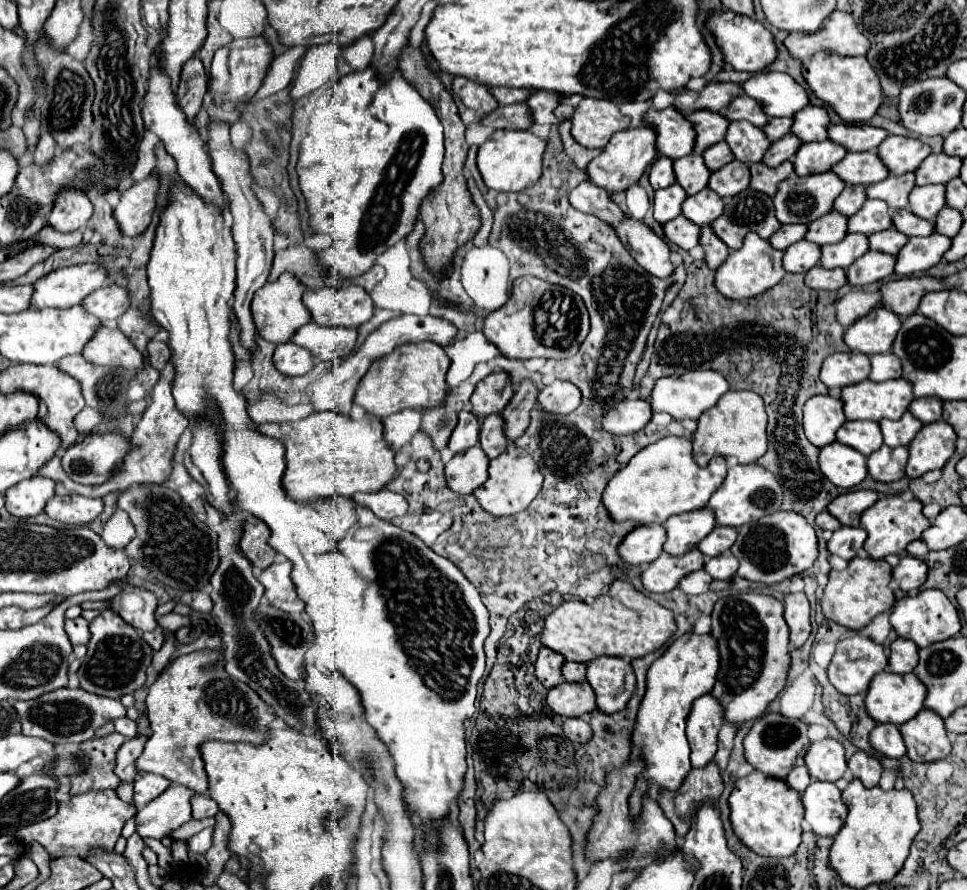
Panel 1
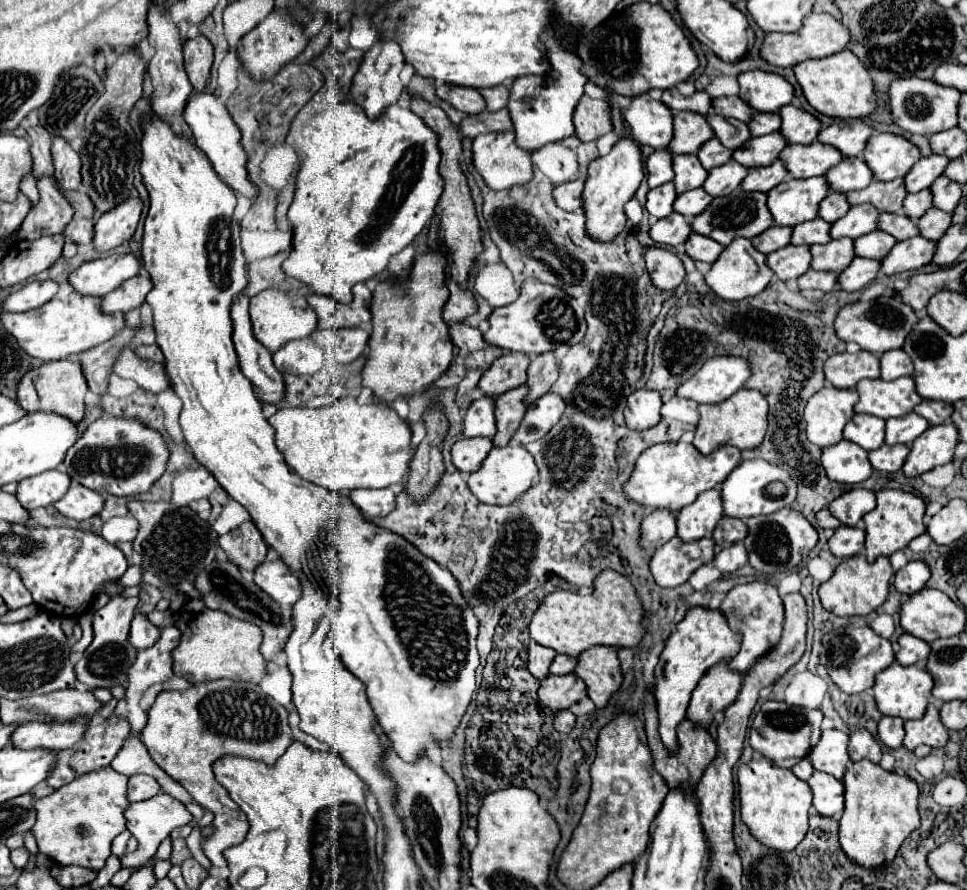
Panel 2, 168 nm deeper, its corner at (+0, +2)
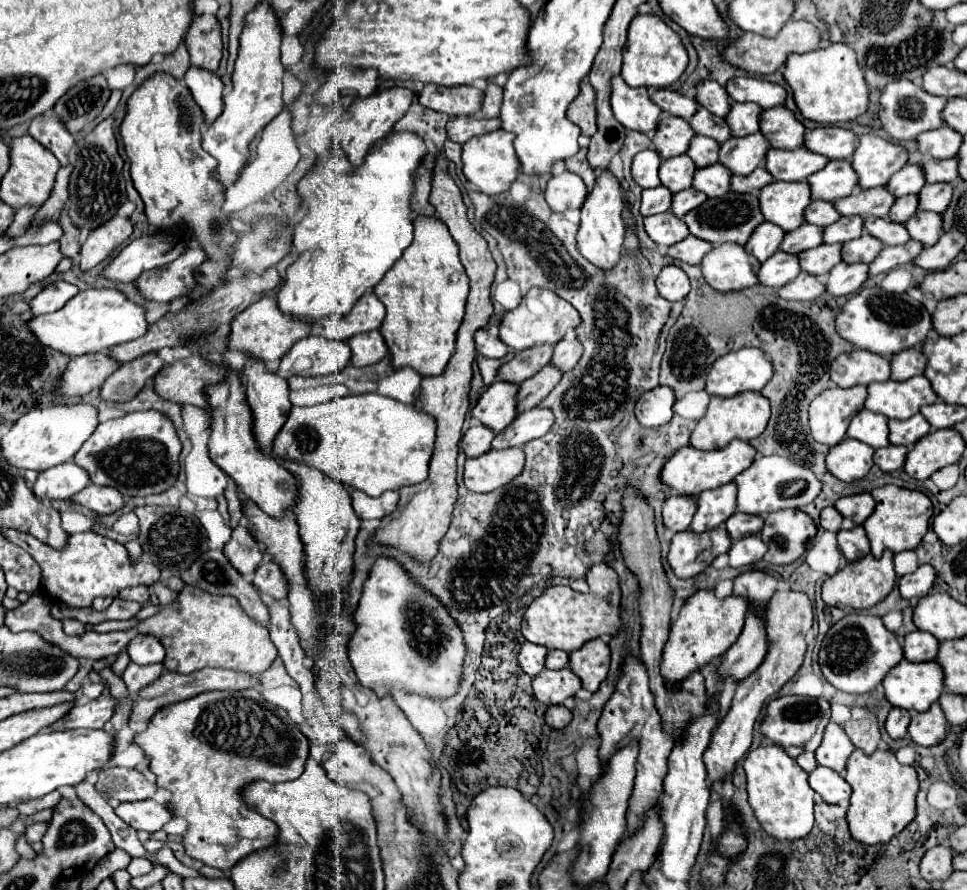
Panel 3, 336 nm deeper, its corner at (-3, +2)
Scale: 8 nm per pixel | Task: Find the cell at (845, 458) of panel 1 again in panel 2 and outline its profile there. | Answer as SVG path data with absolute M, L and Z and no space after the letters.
M847 439L823 449L821 463L827 471L827 477L837 483L861 483L873 473L867 453L857 443Z

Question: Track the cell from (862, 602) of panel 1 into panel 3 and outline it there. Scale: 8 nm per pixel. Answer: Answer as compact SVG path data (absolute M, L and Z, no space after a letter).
M884 551L880 559L874 559L872 555L866 555L858 561L848 563L844 569L840 569L834 577L828 577L822 583L822 599L826 605L838 607L838 609L870 609L876 603L880 603L894 587L896 573L894 573L894 553Z

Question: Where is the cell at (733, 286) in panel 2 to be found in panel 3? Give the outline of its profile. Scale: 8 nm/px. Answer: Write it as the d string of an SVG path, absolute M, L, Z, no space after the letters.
M722 243L716 245L702 259L702 275L710 287L720 293L742 291L758 285L760 261L748 255L744 245Z

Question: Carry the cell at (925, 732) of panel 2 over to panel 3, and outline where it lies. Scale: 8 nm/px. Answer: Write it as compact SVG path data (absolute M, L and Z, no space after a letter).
M934 703L928 711L916 713L910 721L908 735L916 745L932 747L944 741L946 737L946 719L938 703Z

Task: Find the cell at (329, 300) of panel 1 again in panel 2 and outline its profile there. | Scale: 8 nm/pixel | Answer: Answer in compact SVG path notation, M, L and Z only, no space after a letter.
M357 283L353 287L353 301L349 305L341 305L335 299L323 295L311 295L307 301L317 313L319 329L359 327L361 323L371 321L371 291L365 283Z

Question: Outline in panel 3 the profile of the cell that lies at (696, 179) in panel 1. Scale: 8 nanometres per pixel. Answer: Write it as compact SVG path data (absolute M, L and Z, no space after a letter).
M688 155L672 157L668 161L662 161L662 165L660 165L662 185L666 185L672 193L690 189L694 173L696 173L696 165L692 163L692 159Z

